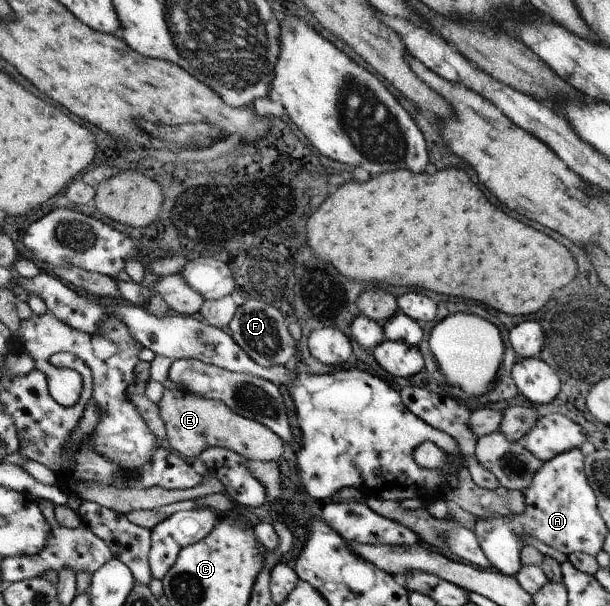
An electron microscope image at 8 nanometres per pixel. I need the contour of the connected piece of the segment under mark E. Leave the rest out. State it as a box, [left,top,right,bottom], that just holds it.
[157,380,284,462]

